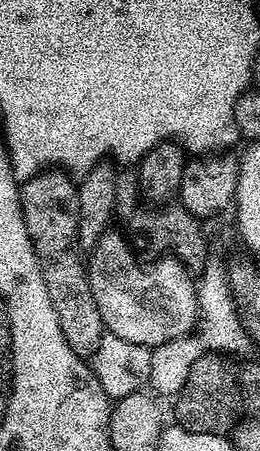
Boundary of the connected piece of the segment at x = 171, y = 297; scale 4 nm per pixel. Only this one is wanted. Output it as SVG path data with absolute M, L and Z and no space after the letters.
M108 231L97 239L95 246L85 257L89 287L93 291L93 299L97 299L97 311L101 311L103 328L120 339L148 347L164 345L178 337L186 337L196 328L201 316L199 312L199 290L196 278L190 269L186 269L180 261L170 255L159 255L156 261L142 265L135 258L131 245L116 231Z

